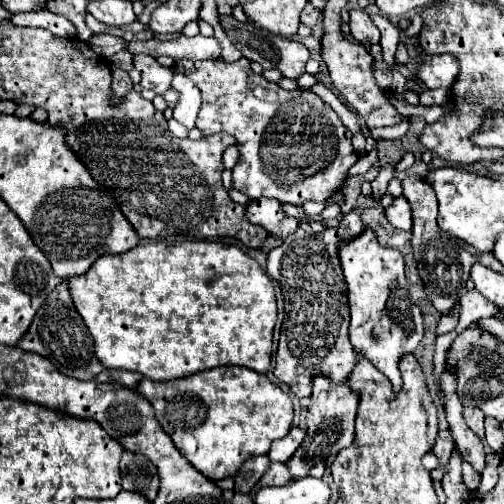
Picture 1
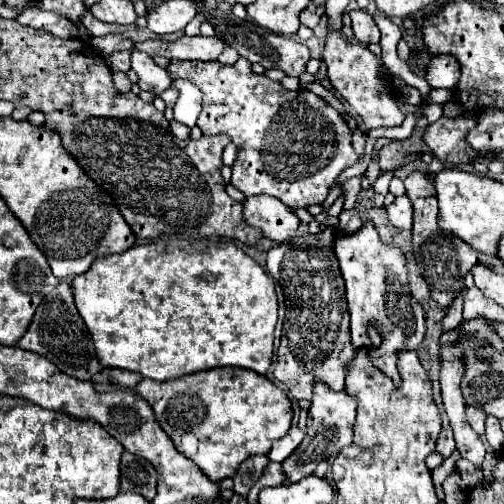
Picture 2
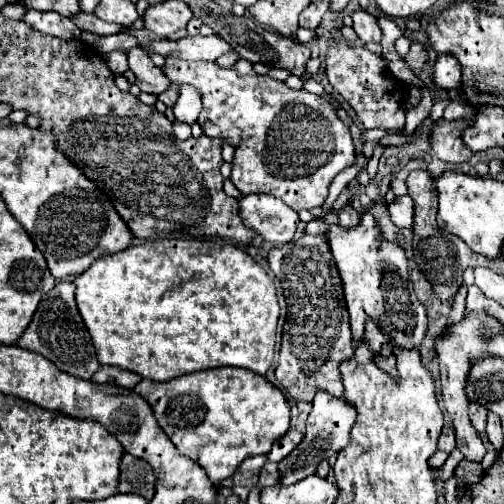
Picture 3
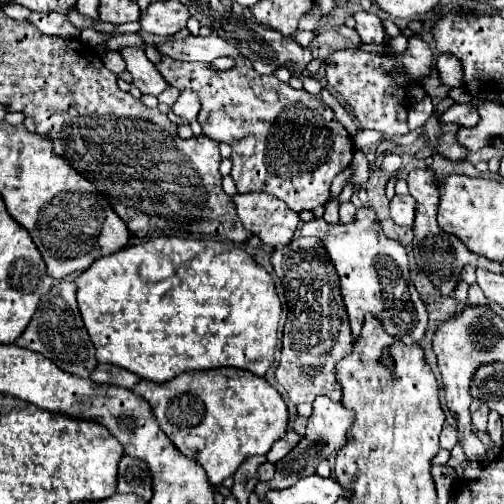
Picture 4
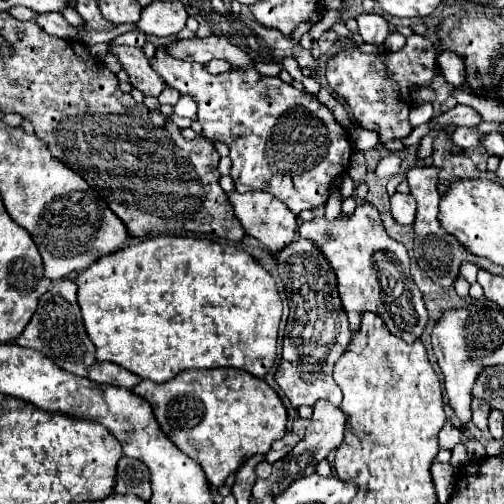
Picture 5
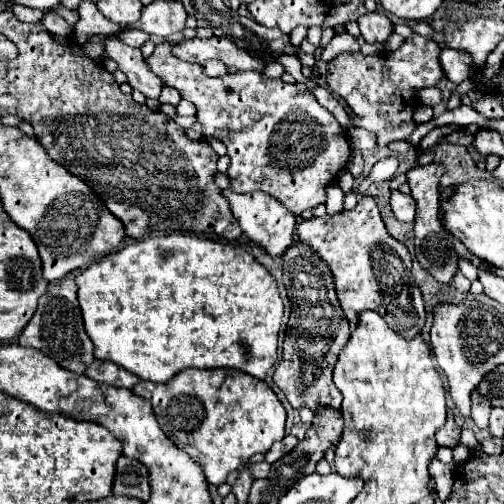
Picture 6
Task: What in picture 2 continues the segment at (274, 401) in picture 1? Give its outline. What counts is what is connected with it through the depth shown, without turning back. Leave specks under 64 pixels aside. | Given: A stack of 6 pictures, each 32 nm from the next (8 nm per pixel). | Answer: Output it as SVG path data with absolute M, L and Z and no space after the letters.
M234 366L212 368L166 382L154 382L144 378L136 386L136 392L150 402L158 424L172 438L176 450L184 454L188 460L192 460L212 482L234 476L238 466L254 454L268 454L272 442L284 438L292 422L290 398L266 376L246 368L234 368Z

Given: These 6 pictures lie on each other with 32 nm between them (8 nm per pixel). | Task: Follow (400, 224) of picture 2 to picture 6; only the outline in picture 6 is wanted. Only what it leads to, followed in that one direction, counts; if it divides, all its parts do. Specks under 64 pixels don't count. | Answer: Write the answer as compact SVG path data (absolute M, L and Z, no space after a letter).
M394 190L392 196L390 196L390 206L392 206L392 212L394 212L396 220L400 220L400 222L414 222L416 202L414 202L412 196Z

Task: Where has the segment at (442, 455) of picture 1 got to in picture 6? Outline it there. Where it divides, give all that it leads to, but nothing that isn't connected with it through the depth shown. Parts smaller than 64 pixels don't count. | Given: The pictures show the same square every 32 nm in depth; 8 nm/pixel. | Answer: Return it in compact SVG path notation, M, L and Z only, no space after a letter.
M452 414L448 416L446 424L438 430L436 440L438 440L438 446L446 446L446 448L454 448L460 442L460 428L454 422L454 416Z

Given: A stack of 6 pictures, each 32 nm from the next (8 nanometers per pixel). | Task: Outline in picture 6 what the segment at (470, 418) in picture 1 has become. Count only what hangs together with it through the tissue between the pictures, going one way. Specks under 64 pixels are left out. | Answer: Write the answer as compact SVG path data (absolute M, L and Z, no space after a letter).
M472 392L472 420L478 428L488 428L488 416L490 416L492 406L488 400L476 392Z

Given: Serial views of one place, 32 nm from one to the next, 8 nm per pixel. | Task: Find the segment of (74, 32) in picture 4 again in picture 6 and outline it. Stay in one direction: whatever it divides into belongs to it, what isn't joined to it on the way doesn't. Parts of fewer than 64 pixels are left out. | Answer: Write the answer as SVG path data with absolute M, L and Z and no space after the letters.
M48 12L48 14L44 14L42 24L44 24L44 28L46 28L48 32L52 32L52 34L60 34L60 36L64 36L64 38L66 38L68 34L70 34L70 38L72 38L72 34L74 34L74 28L70 28L68 22L62 20L56 12Z

